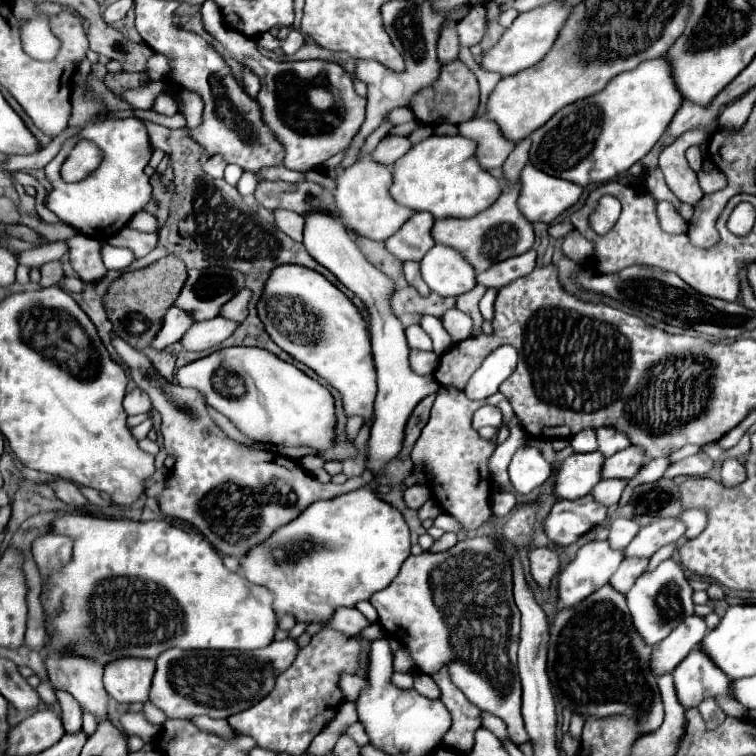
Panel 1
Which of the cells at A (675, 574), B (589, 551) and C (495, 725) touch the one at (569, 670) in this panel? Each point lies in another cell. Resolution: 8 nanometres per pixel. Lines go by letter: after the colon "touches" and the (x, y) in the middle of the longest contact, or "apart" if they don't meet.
A: touches (633, 625)
B: touches (584, 598)
C: apart

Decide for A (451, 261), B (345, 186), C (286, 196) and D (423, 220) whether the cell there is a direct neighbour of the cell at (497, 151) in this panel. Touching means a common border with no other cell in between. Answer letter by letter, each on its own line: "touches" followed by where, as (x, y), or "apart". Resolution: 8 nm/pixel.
A: apart
B: apart
C: apart
D: apart

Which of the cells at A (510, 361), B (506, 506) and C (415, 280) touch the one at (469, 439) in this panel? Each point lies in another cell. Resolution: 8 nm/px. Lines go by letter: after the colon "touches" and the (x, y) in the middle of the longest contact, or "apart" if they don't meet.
A: touches (473, 399)
B: touches (489, 504)
C: apart

